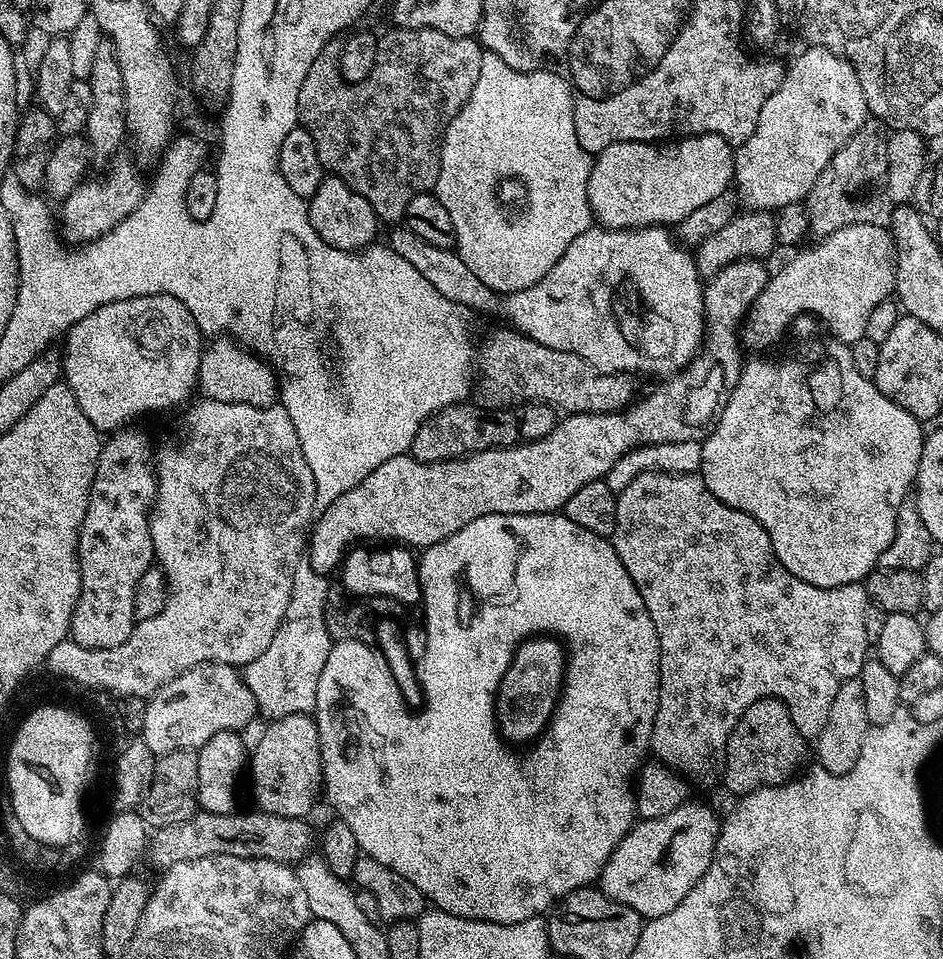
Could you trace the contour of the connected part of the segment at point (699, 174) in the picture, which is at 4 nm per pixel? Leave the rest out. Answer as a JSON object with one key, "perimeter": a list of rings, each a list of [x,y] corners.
{"perimeter":[[[718,134],[707,136],[689,136],[677,139],[675,142],[618,142],[606,146],[592,161],[592,173],[588,179],[588,201],[592,207],[593,217],[606,228],[647,228],[649,226],[676,226],[686,218],[686,214],[694,214],[698,206],[706,206],[710,198],[718,198],[718,194],[729,191],[734,180],[734,148]]]}

